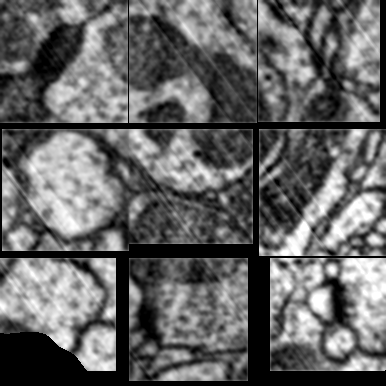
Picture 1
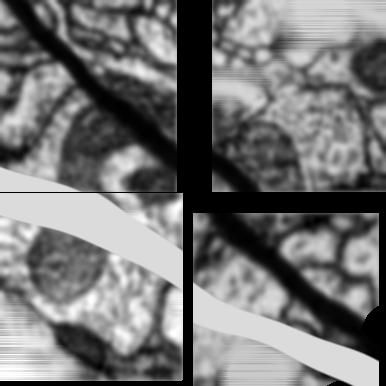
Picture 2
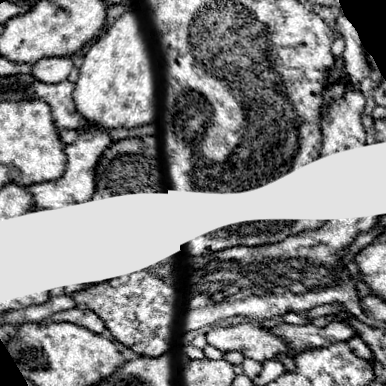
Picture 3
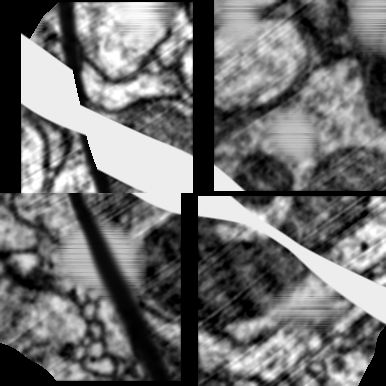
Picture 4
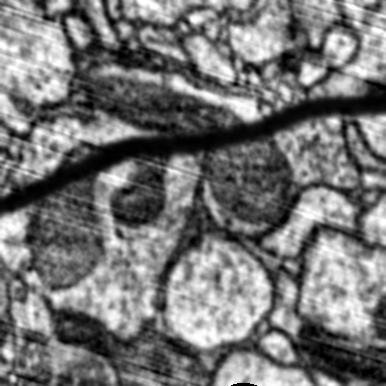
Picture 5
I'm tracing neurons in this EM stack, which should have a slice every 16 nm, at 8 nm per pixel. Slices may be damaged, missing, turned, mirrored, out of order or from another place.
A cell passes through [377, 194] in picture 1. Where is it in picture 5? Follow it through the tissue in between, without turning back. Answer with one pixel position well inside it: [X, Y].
[208, 62]

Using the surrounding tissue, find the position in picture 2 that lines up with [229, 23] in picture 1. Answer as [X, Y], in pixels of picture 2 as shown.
[29, 154]

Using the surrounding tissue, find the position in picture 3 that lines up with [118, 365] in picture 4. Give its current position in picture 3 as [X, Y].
[278, 358]

